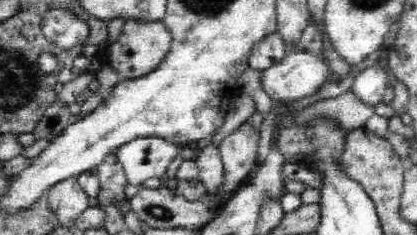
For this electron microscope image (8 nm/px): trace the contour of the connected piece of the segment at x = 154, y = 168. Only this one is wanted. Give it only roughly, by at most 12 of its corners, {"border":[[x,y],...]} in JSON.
{"border":[[159,137],[127,141],[114,155],[129,183],[161,177],[180,151]]}

